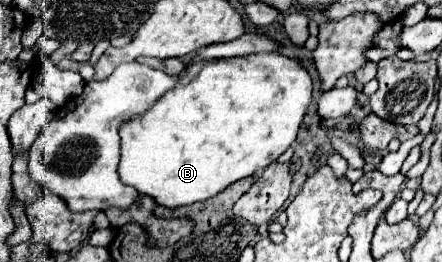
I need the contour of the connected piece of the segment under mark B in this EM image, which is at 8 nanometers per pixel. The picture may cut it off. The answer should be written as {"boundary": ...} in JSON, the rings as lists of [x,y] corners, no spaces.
{"boundary":[[[261,52],[261,54],[247,54],[247,56],[239,56],[239,58],[223,58],[209,60],[209,62],[201,62],[192,65],[187,74],[180,79],[175,88],[171,88],[169,92],[165,92],[145,114],[135,116],[131,120],[127,120],[121,128],[119,128],[119,136],[121,136],[121,162],[119,162],[119,176],[121,182],[127,186],[133,186],[137,192],[147,194],[155,200],[155,204],[165,206],[165,208],[177,208],[177,206],[187,206],[187,204],[195,204],[195,202],[203,202],[207,198],[217,196],[219,192],[223,192],[223,188],[231,186],[233,182],[253,176],[255,172],[267,168],[269,164],[273,164],[297,138],[297,130],[301,126],[301,120],[307,112],[307,106],[311,102],[311,90],[313,90],[313,82],[311,76],[307,74],[307,70],[297,62],[291,60],[283,54],[277,52]]]}

